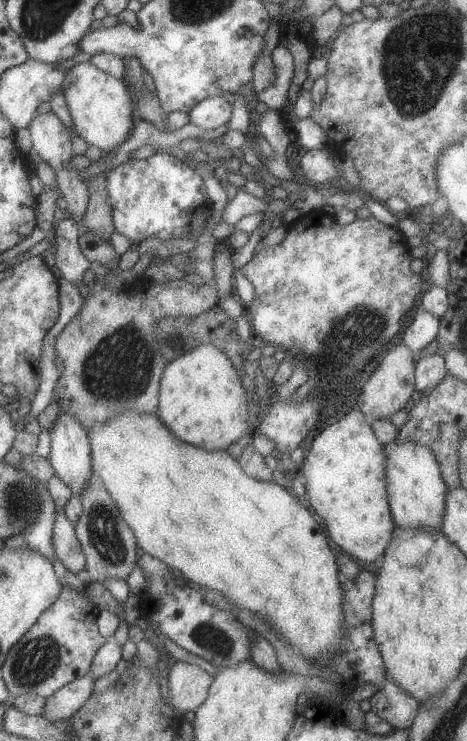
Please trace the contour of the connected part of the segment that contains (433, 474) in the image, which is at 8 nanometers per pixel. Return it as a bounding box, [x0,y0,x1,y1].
[385,440,447,528]

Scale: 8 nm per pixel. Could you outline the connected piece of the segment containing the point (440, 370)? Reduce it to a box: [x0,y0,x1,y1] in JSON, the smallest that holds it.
[415,353,447,396]

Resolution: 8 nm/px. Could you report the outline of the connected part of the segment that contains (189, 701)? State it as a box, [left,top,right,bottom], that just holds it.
[168,661,214,714]

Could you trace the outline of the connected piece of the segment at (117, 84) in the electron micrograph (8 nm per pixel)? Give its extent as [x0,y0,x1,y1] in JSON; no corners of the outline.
[62,61,135,153]

